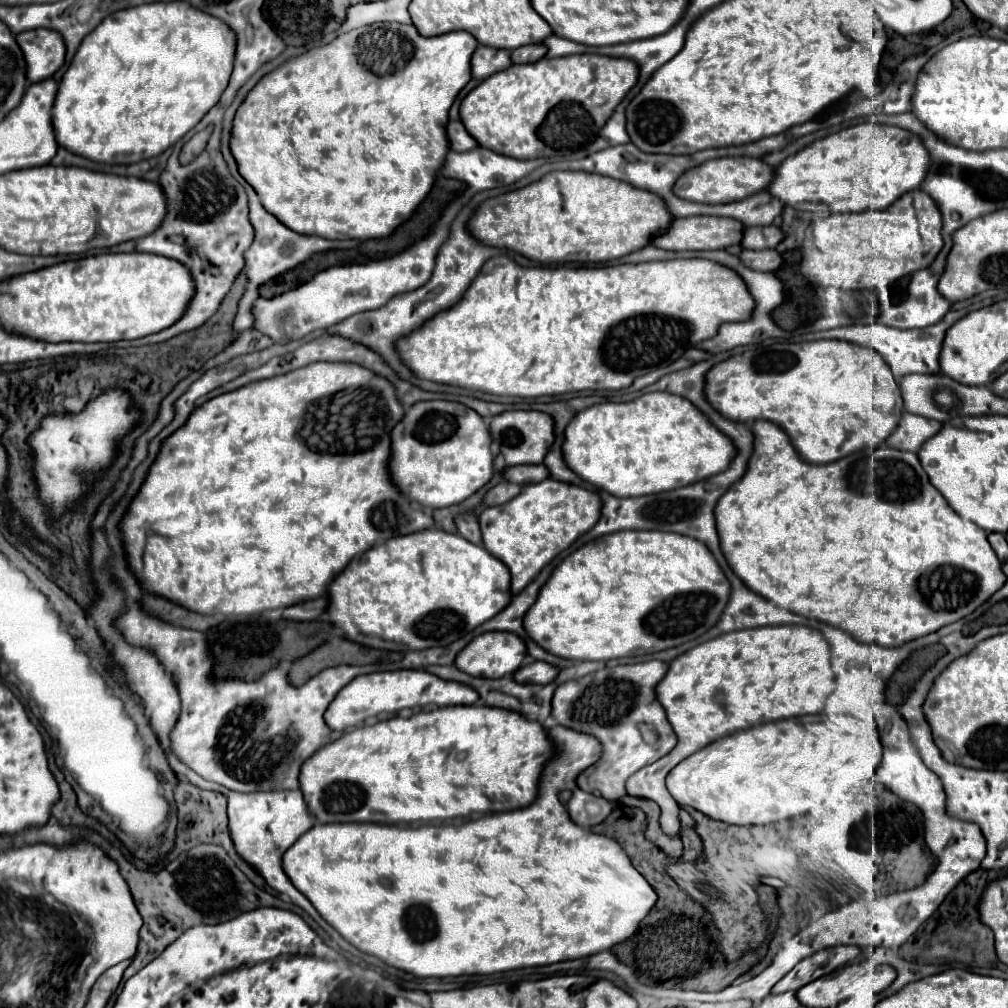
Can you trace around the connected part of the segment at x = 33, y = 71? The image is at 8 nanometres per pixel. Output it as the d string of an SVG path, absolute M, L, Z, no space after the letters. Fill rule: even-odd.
M34 29L16 35L26 59L26 79L30 83L44 81L52 77L64 63L64 41L56 31Z

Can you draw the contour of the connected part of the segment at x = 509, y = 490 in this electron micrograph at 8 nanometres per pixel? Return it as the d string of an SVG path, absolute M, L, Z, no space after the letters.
M498 483L492 489L486 491L486 505L502 505L510 499L514 499L520 493L520 485L512 485L512 483Z

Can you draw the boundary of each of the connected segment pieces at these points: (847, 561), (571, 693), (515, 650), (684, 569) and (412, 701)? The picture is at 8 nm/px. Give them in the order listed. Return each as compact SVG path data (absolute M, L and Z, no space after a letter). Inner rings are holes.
M754 421L750 425L750 431L754 435L754 451L748 461L746 473L718 499L714 515L716 515L716 529L720 537L720 549L732 567L732 571L742 579L742 583L754 591L756 595L772 601L780 609L788 609L792 613L828 623L832 627L838 627L846 633L850 633L856 641L862 643L878 643L882 647L900 647L906 641L918 639L922 635L934 633L944 625L950 625L958 621L960 617L966 617L976 607L980 607L986 599L990 599L992 593L996 593L1006 577L1000 569L1000 561L996 553L992 553L992 547L988 545L986 531L974 525L972 521L966 521L950 509L946 499L932 487L926 473L920 467L918 455L908 451L890 449L886 445L880 445L876 449L860 449L848 457L842 457L828 465L812 465L798 457L794 447L790 445L788 435L774 423L768 421Z
M646 661L636 665L604 667L586 675L586 687L580 681L562 683L552 697L552 717L578 733L588 733L602 743L600 759L578 775L578 787L584 791L600 791L602 797L618 801L628 795L626 781L646 765L668 755L678 737L666 719L664 707L656 699L656 685L666 675L668 663Z
M490 631L478 635L458 655L454 665L474 677L500 679L512 675L526 659L526 645L514 633Z
M618 531L590 541L554 569L536 603L524 615L524 629L544 651L572 661L646 655L704 635L720 619L728 593L728 579L704 543L664 531Z
M402 669L402 671L384 671L372 675L354 677L346 687L342 687L330 707L324 713L326 725L332 731L346 731L356 727L368 717L378 713L396 713L404 707L426 707L426 705L476 705L478 693L468 689L468 685L456 685L456 681L440 681L440 677L432 677L432 673L416 671L416 669Z

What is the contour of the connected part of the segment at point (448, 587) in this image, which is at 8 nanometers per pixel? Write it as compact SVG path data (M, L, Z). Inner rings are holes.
M436 527L392 537L380 545L374 545L360 557L354 557L330 583L328 595L330 623L342 629L346 639L366 647L374 647L374 639L382 639L404 645L410 651L450 645L476 625L492 619L512 599L510 573L502 561L492 557L484 547Z

